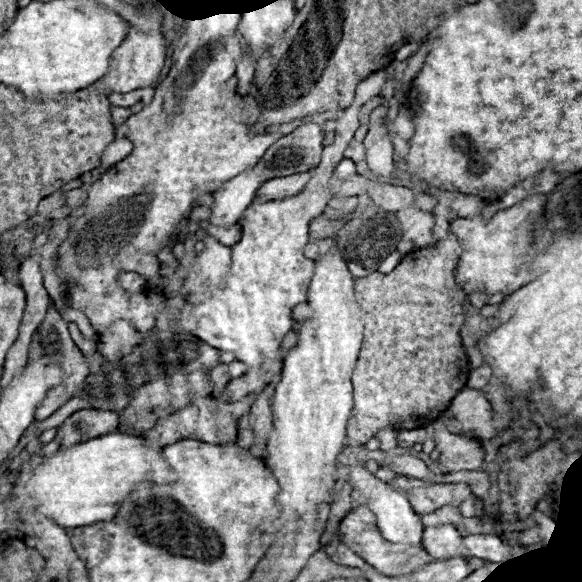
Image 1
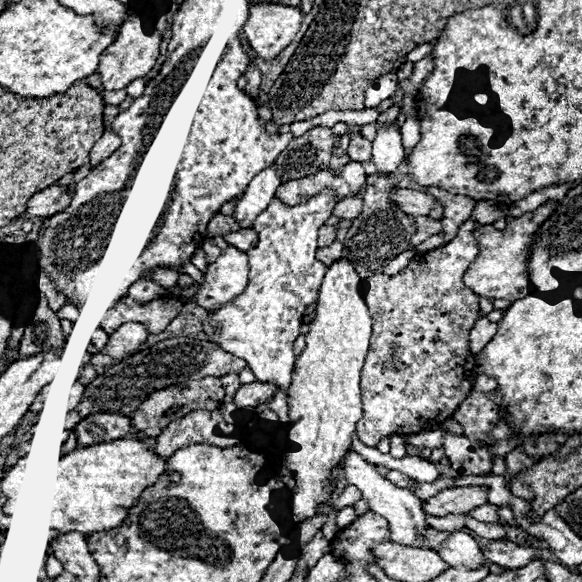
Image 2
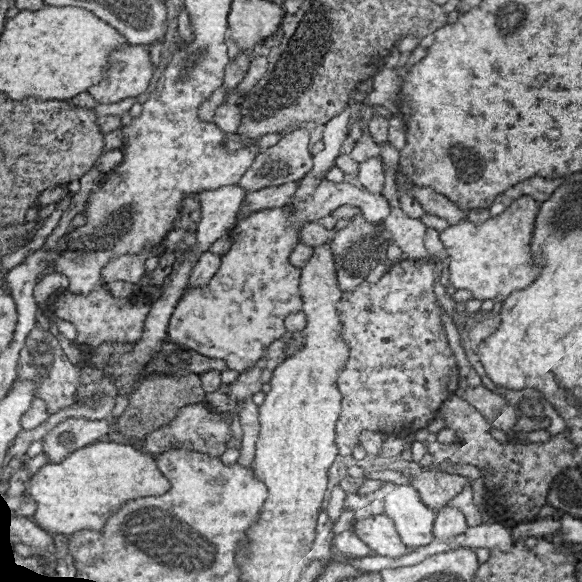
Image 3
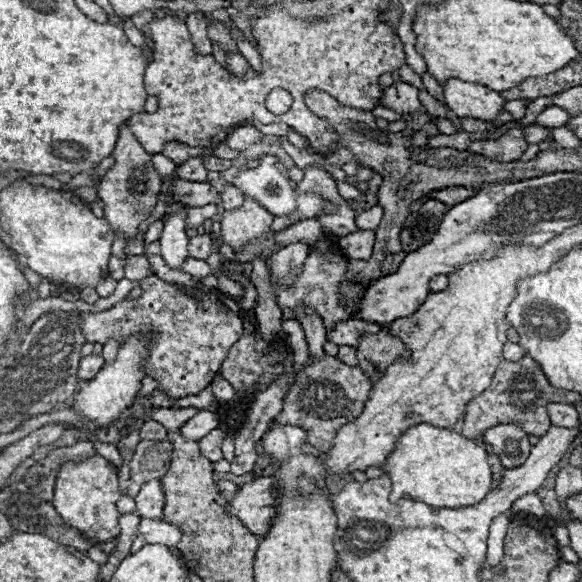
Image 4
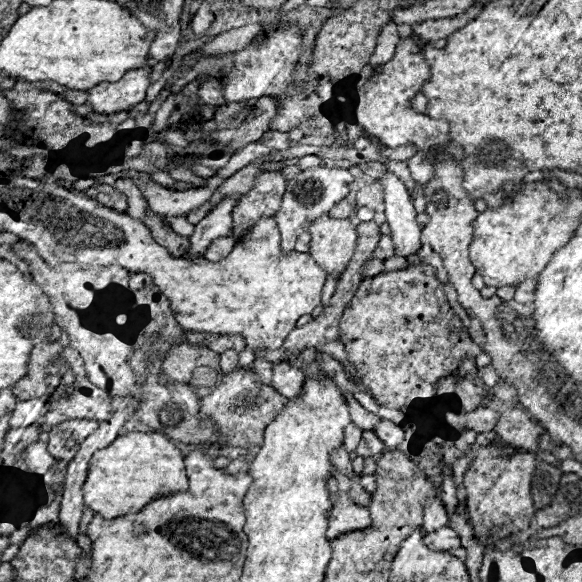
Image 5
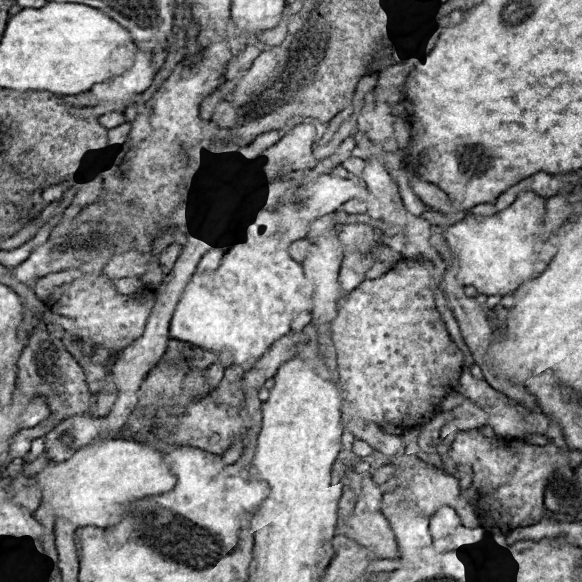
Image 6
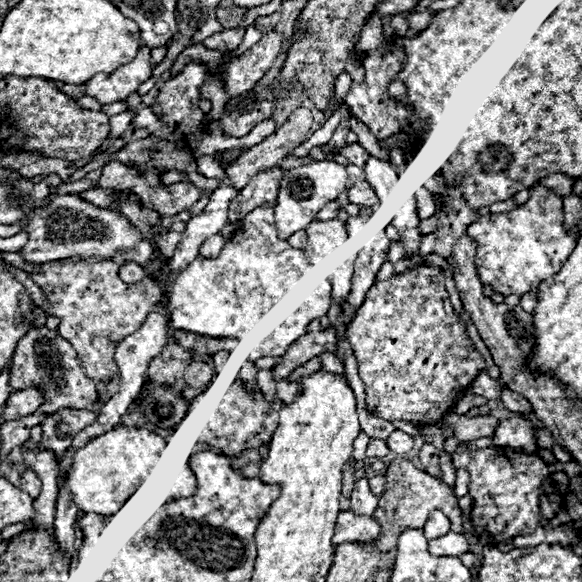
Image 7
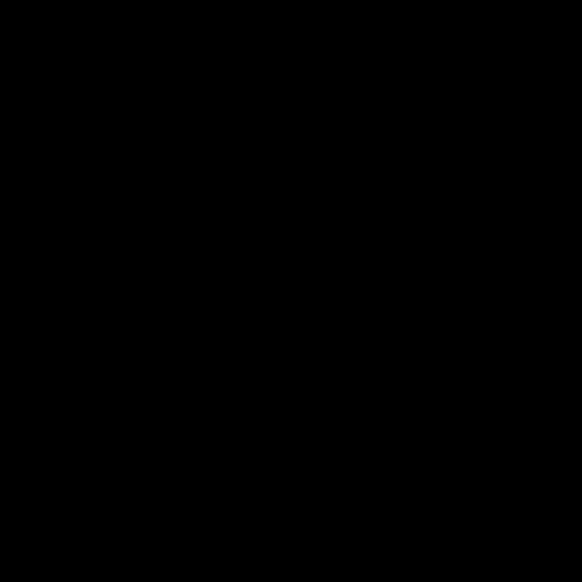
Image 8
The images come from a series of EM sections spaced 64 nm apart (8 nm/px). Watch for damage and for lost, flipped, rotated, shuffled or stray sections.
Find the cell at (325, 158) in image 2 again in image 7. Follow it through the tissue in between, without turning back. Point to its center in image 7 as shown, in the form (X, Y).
(294, 132)

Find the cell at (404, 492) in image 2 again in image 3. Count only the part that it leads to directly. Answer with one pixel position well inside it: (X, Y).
(414, 522)

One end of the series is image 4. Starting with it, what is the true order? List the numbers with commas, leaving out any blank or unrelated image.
4, 5, 7, 6, 3, 1, 2

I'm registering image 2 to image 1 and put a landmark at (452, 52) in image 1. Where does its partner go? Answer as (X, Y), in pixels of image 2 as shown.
(462, 55)

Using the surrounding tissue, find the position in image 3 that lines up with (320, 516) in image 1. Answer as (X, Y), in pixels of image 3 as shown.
(309, 525)

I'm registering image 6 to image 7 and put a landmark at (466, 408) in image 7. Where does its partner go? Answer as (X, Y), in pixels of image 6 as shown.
(449, 407)

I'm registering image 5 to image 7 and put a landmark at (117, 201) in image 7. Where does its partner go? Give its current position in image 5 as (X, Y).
(126, 208)

